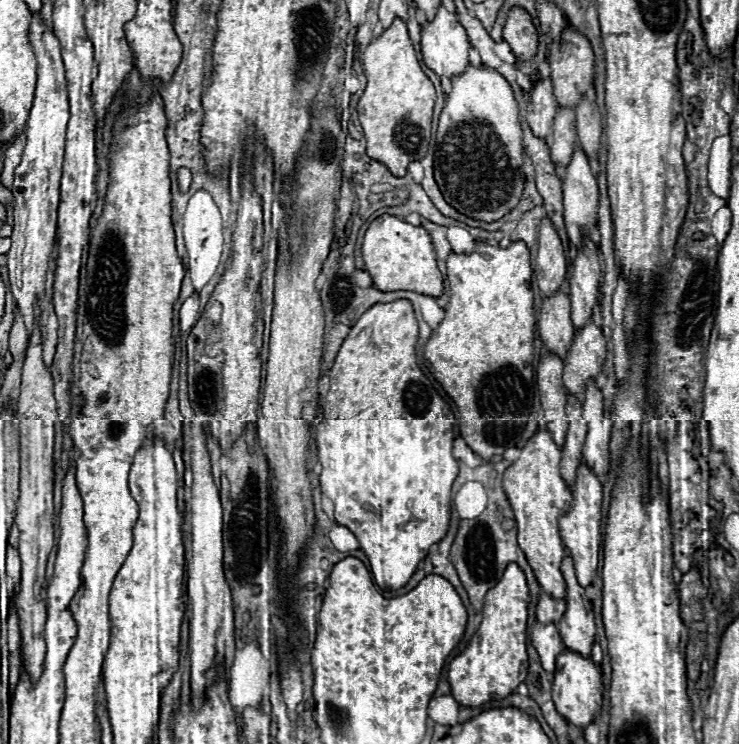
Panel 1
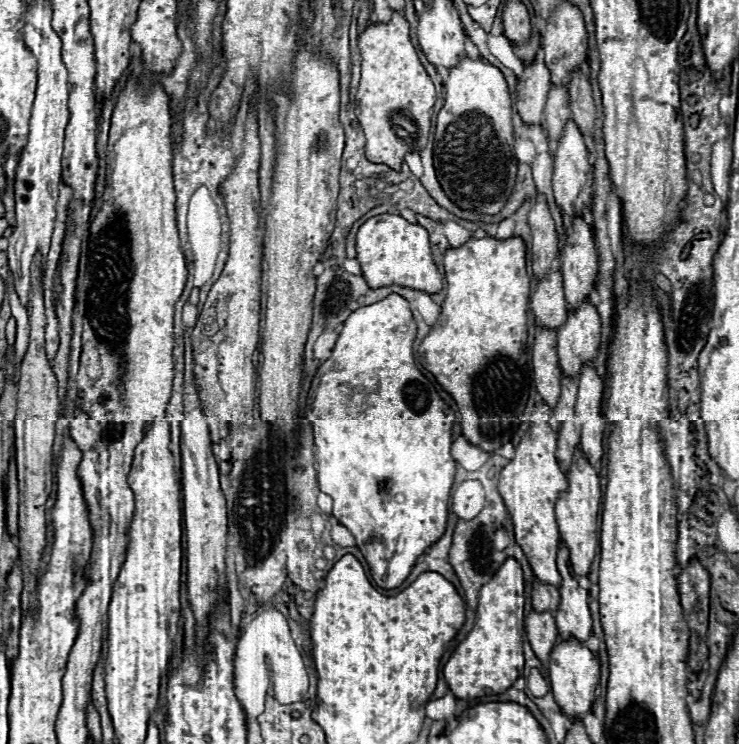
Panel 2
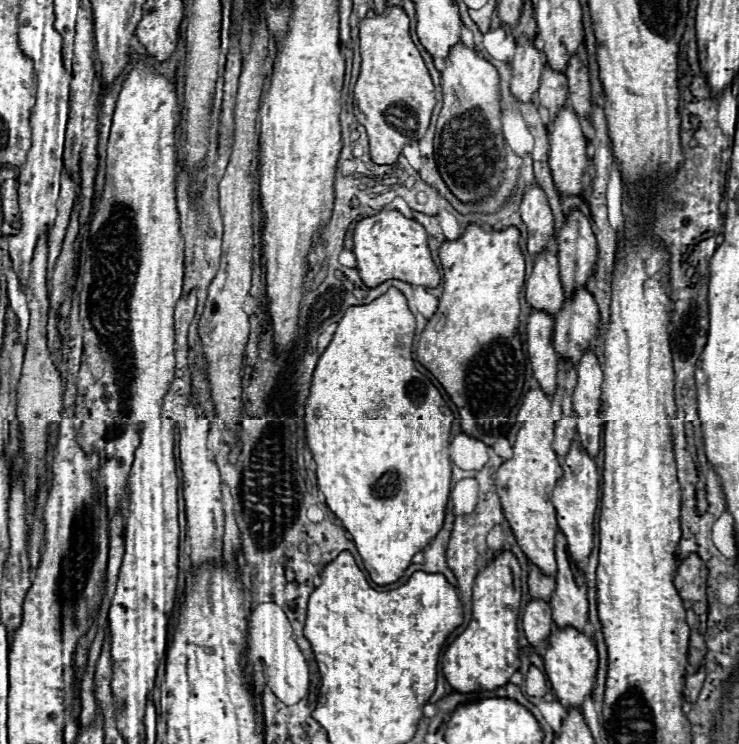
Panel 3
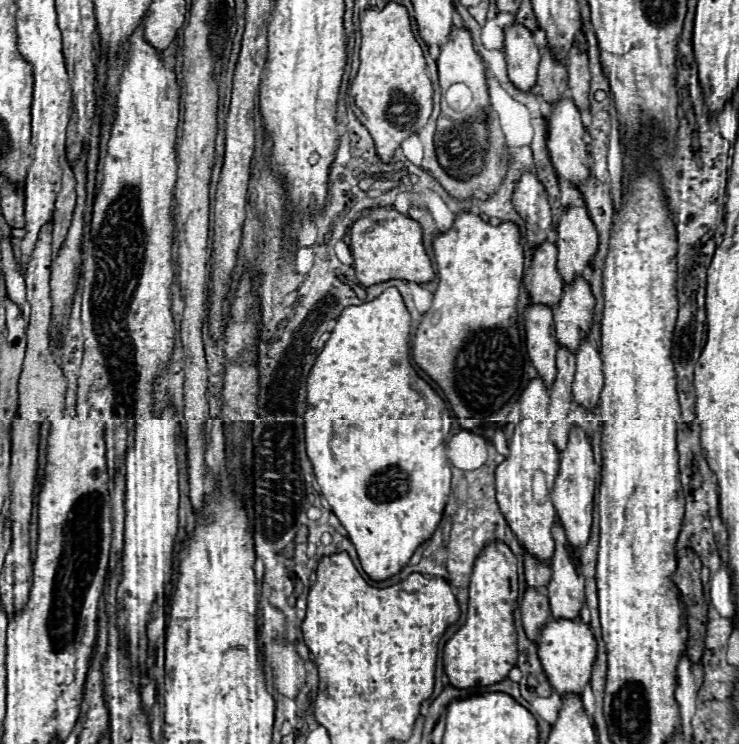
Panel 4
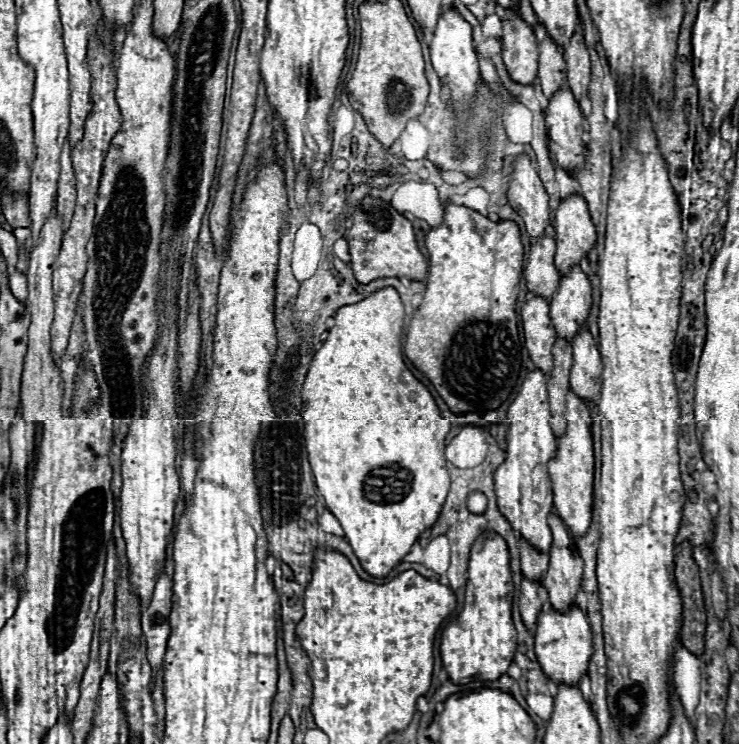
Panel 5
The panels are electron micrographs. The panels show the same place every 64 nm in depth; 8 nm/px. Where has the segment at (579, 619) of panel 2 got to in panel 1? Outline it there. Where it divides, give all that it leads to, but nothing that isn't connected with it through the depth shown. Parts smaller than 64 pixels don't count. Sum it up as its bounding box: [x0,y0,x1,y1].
[560,554,596,656]

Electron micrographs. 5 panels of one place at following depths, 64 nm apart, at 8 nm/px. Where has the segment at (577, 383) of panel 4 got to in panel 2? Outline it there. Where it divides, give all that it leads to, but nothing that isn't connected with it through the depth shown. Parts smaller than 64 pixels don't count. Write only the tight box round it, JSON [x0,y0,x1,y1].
[574,364,606,466]

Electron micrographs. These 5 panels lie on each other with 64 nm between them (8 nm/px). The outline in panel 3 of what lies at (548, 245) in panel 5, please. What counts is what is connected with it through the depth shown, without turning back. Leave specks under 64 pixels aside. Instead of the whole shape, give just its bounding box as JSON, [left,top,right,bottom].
[526,248,564,316]

